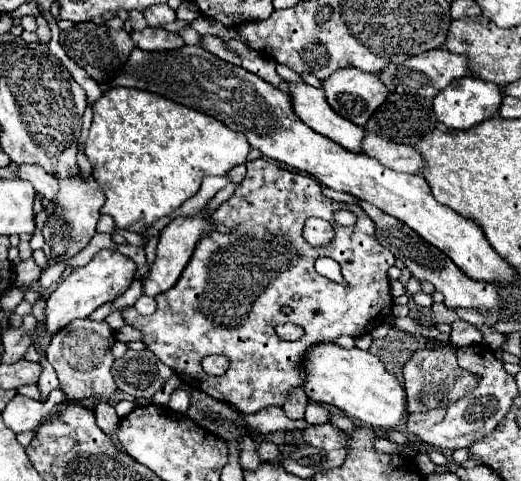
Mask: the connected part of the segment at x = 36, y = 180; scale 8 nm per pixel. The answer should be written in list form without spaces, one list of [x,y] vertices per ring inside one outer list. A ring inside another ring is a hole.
[[[28,164],[18,166],[18,178],[32,182],[34,190],[40,192],[44,198],[48,198],[48,200],[56,198],[58,182],[56,182],[56,178],[52,174],[44,172],[40,166],[28,166]]]

